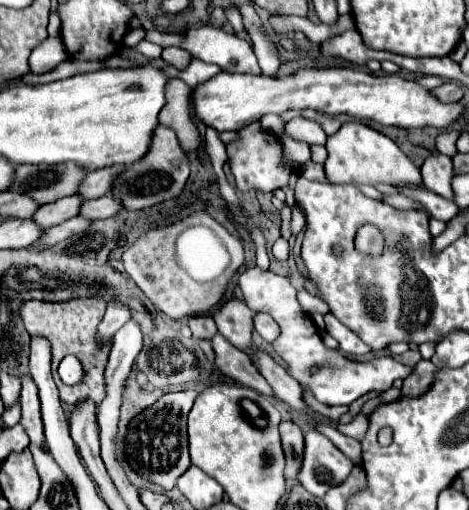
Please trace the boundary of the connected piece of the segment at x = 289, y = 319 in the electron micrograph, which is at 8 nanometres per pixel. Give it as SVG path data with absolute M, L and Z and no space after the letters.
M259 267L247 269L239 277L239 287L245 297L245 303L253 311L269 313L281 327L281 335L275 339L273 347L275 351L287 361L289 373L301 383L307 385L313 395L327 405L351 405L355 399L369 391L385 391L393 385L395 379L405 379L411 369L393 361L391 357L379 357L365 363L349 361L339 351L327 349L319 337L319 331L313 323L313 319L301 309L297 301L297 291L289 283L287 277L279 277L271 271L261 271Z

